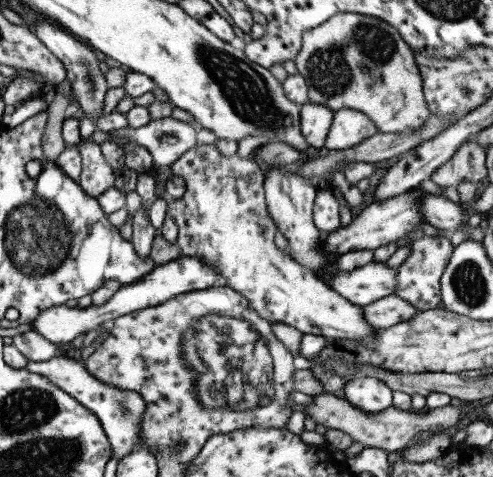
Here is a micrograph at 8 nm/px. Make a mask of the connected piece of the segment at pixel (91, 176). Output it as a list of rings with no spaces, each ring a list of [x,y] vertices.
[[[88,139],[75,146],[81,156],[81,175],[77,182],[86,194],[98,198],[108,188],[114,187],[117,171],[106,163],[98,143]]]

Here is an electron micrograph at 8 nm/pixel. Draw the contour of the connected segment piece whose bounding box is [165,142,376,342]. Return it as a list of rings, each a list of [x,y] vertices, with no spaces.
[[[196,143],[174,161],[168,170],[170,177],[178,176],[186,184],[186,192],[180,198],[174,199],[167,195],[168,216],[176,222],[178,227],[177,246],[183,257],[200,258],[204,264],[212,266],[224,278],[224,284],[246,298],[248,304],[258,312],[260,318],[276,324],[288,324],[300,330],[303,334],[315,334],[327,339],[346,339],[352,341],[366,341],[374,335],[376,328],[366,322],[364,307],[356,306],[334,292],[326,281],[306,269],[292,255],[279,250],[274,243],[277,231],[276,223],[272,220],[267,209],[264,192],[266,172],[254,158],[241,158],[238,153],[226,157],[216,149],[214,144]]]

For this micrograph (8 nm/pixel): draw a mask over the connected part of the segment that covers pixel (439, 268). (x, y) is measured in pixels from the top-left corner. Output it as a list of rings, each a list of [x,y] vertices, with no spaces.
[[[416,235],[406,261],[397,268],[398,281],[394,287],[395,295],[412,306],[416,306],[418,312],[436,308],[442,303],[440,278],[448,266],[453,251],[454,246],[452,246],[449,235],[447,237]]]

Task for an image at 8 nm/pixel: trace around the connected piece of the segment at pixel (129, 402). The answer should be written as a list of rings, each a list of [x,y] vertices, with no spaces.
[[[60,354],[45,361],[29,361],[25,368],[30,372],[46,376],[60,389],[70,393],[70,396],[91,410],[100,420],[114,456],[122,459],[134,450],[142,448],[142,441],[140,441],[142,425],[140,422],[142,422],[144,412],[146,412],[146,401],[144,401],[144,397],[140,397],[140,393],[108,385],[108,383],[104,383],[90,374],[80,359],[72,359]]]

